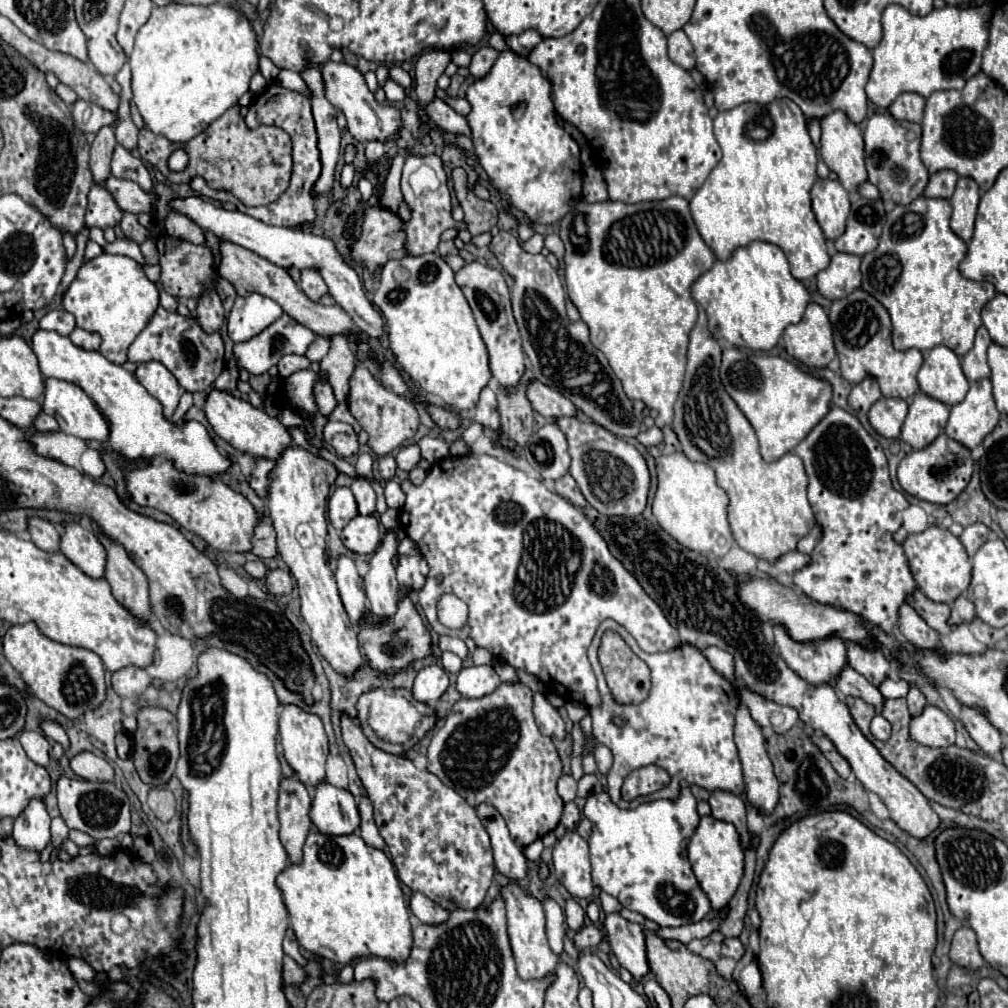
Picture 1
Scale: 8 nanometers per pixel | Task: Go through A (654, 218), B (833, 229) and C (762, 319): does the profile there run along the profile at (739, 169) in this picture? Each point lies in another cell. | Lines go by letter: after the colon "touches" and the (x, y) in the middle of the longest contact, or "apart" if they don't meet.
A: touches (699, 233)
B: touches (814, 212)
C: touches (770, 243)

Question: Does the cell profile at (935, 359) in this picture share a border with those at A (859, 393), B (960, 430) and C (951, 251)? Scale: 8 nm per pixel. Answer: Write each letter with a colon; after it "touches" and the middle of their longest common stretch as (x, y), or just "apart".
A: apart
B: touches (964, 396)
C: touches (947, 346)

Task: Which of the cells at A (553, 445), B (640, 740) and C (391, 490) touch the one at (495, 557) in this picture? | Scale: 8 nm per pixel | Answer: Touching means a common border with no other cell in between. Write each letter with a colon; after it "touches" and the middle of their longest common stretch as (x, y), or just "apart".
A: touches (539, 478)
B: touches (636, 643)
C: touches (404, 493)

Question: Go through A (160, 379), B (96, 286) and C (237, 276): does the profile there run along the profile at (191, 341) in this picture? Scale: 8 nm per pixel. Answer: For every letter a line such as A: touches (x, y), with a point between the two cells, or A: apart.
A: touches (168, 371)
B: touches (140, 332)
C: apart

